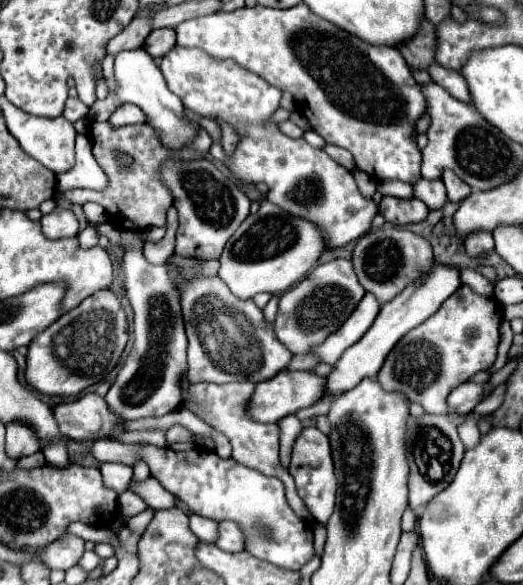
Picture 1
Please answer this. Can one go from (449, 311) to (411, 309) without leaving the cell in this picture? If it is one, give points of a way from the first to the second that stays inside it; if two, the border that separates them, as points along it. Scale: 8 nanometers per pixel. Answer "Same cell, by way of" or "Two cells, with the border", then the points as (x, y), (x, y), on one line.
Two cells, with the border (377, 377), (392, 348), (410, 330), (417, 328), (430, 316), (433, 316), (440, 309), (440, 306), (461, 285)

